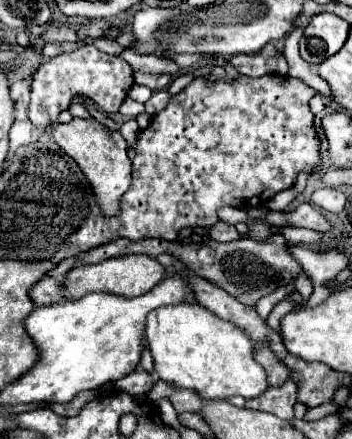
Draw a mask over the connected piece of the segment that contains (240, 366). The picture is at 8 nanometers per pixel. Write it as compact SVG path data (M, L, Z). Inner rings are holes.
M199 303L163 305L151 311L147 315L145 335L155 361L155 373L163 381L171 381L177 387L195 390L204 399L229 399L233 395L251 399L261 395L267 389L265 371L253 359L253 341L239 327L215 317L211 311L201 307Z

